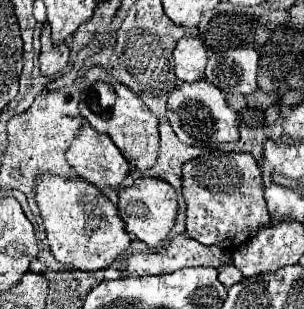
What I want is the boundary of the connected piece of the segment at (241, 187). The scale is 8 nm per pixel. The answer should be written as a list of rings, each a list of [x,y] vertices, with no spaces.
[[[207,152],[181,166],[183,170],[183,198],[187,204],[185,232],[205,244],[219,244],[225,250],[237,250],[257,230],[269,224],[269,212],[263,198],[261,170],[249,152]]]

